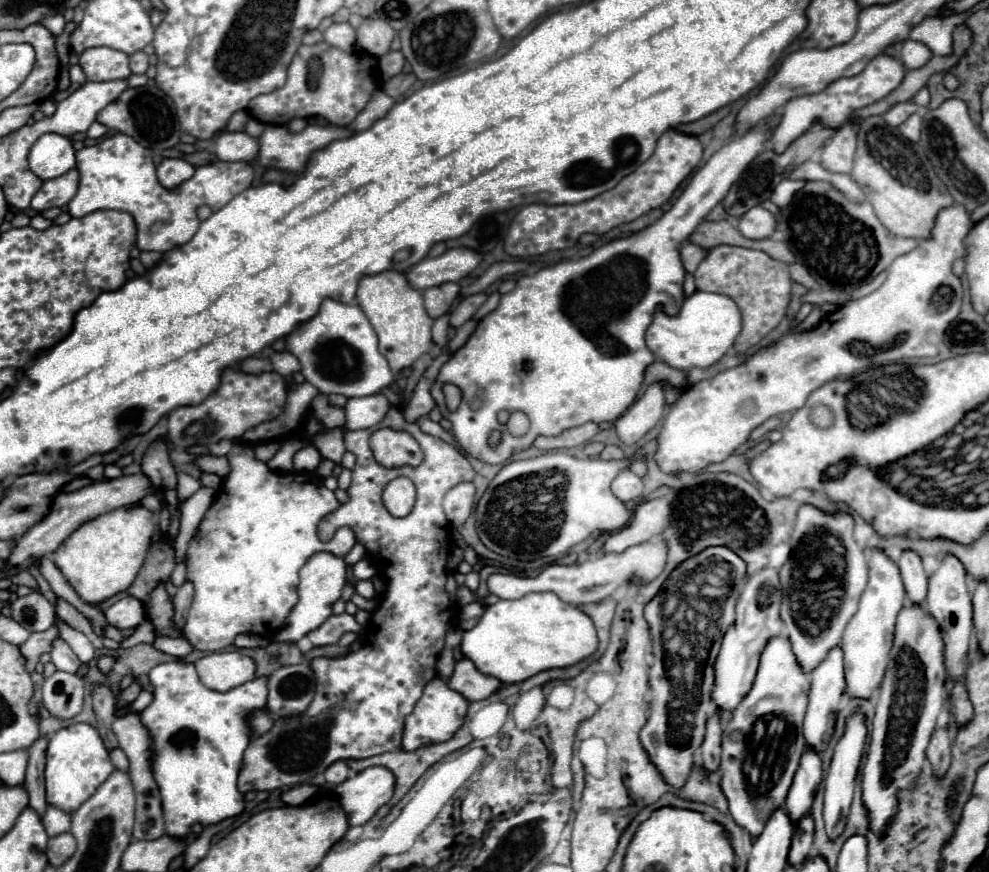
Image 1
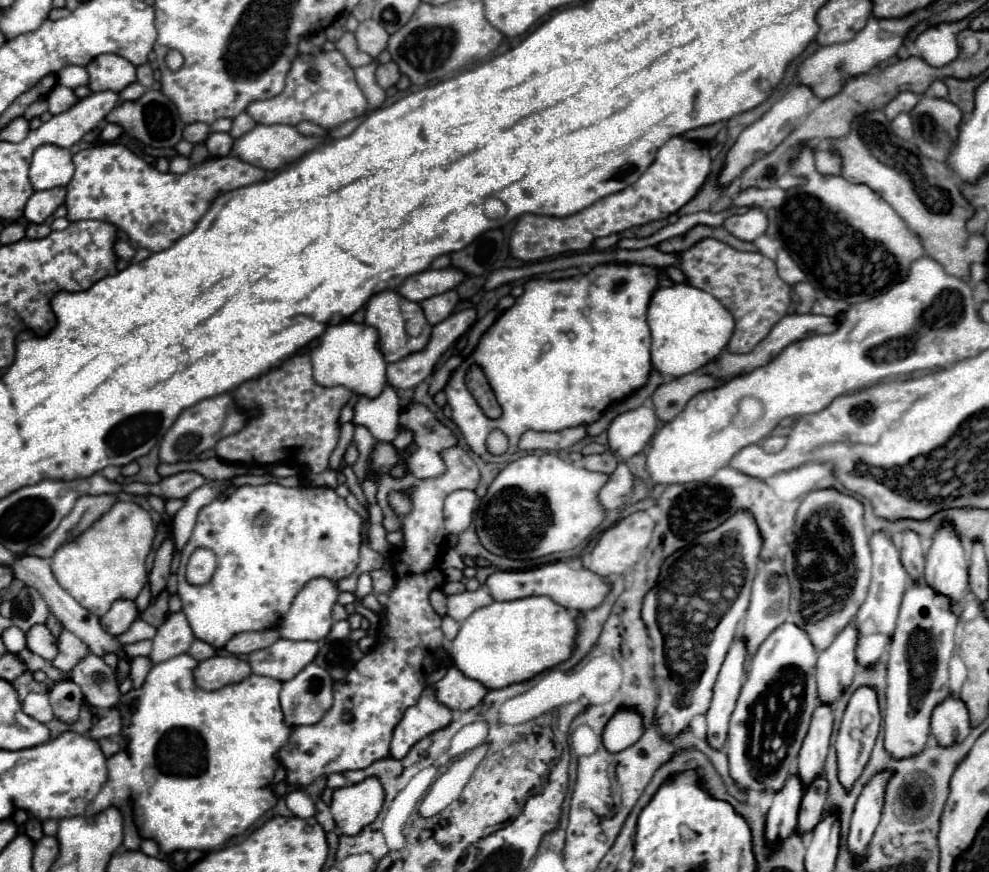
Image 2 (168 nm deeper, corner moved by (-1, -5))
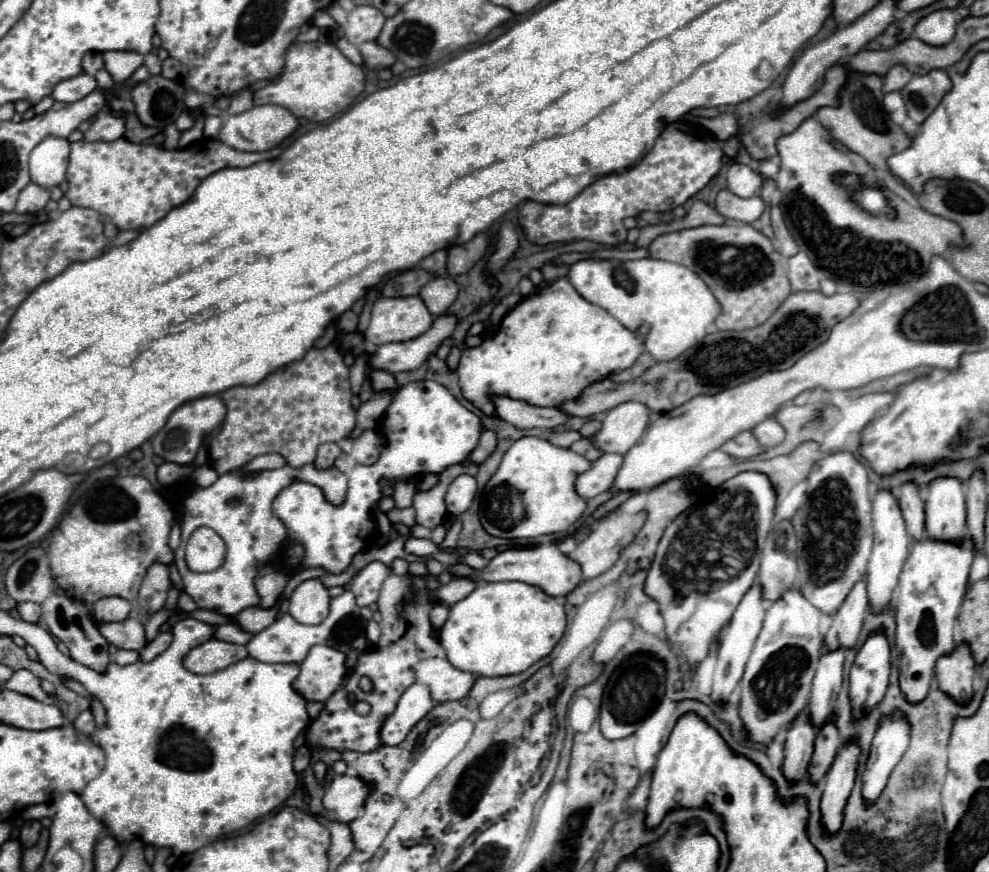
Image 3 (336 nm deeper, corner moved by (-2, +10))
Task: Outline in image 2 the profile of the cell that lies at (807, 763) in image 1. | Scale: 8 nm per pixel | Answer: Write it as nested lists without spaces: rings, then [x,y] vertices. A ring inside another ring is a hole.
[[[819,704],[813,712],[809,732],[799,752],[799,772],[805,784],[809,784],[809,780],[813,780],[817,772],[821,772],[827,758],[831,732],[833,732],[833,708],[829,704]]]

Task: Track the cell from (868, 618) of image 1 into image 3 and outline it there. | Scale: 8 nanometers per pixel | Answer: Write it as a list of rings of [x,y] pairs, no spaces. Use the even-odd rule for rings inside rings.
[[[878,491],[872,505],[872,519],[874,519],[874,547],[868,561],[868,575],[866,575],[866,589],[872,613],[882,613],[888,609],[892,601],[892,593],[898,585],[898,575],[910,551],[910,539],[906,535],[904,519],[900,507],[890,491]]]

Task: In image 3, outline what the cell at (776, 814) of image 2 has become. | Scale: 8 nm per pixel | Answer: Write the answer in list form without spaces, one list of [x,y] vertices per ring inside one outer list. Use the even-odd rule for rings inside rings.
[[[804,715],[788,729],[788,737],[784,743],[784,763],[782,763],[782,773],[786,781],[800,781],[806,775],[808,763],[812,759],[816,733],[818,729],[812,727]]]

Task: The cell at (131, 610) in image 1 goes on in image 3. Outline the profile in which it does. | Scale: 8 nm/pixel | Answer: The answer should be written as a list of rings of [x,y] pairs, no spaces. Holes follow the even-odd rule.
[[[104,597],[92,605],[94,609],[94,619],[98,623],[108,623],[108,621],[124,621],[130,617],[132,605],[130,601],[122,597]]]

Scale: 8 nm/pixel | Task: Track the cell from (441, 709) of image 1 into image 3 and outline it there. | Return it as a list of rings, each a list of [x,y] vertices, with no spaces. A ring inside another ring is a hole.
[[[414,683],[406,689],[406,693],[400,697],[398,707],[394,713],[384,721],[382,725],[382,741],[384,745],[398,745],[404,741],[408,731],[434,707],[436,703],[430,697],[430,691],[426,685]]]

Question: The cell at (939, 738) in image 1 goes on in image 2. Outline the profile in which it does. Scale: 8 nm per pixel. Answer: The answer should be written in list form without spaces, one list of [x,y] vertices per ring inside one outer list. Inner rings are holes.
[[[947,696],[939,706],[935,706],[931,716],[931,732],[937,736],[939,744],[955,744],[957,740],[963,740],[969,730],[969,712],[961,698]]]

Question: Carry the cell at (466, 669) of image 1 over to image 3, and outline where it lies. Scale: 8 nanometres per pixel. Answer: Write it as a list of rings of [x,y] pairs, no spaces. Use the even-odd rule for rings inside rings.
[[[424,659],[416,669],[416,681],[428,685],[436,703],[444,703],[466,697],[476,677],[452,667],[448,659]]]

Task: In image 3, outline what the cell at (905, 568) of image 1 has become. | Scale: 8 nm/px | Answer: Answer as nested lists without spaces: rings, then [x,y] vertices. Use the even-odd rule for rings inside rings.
[[[906,483],[896,493],[906,531],[914,541],[920,541],[924,535],[924,499],[920,495],[920,489],[912,483]]]

